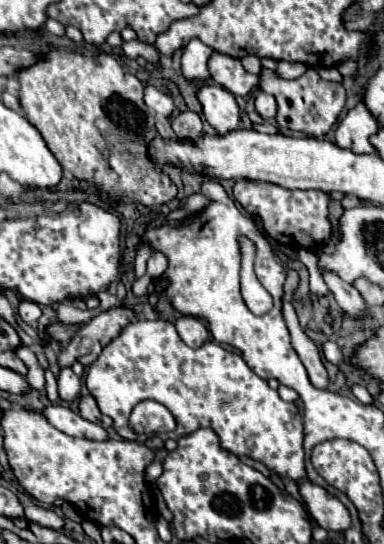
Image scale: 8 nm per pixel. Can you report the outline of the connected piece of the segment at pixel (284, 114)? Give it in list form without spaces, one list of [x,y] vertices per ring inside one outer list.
[[[262,69],[258,77],[260,77],[258,89],[274,95],[278,103],[276,123],[282,131],[300,131],[312,137],[322,137],[332,129],[332,125],[338,121],[340,111],[344,109],[346,91],[342,83],[324,81],[314,69],[308,69],[302,77],[290,79],[290,81],[282,79],[276,71],[270,71],[270,69]]]

